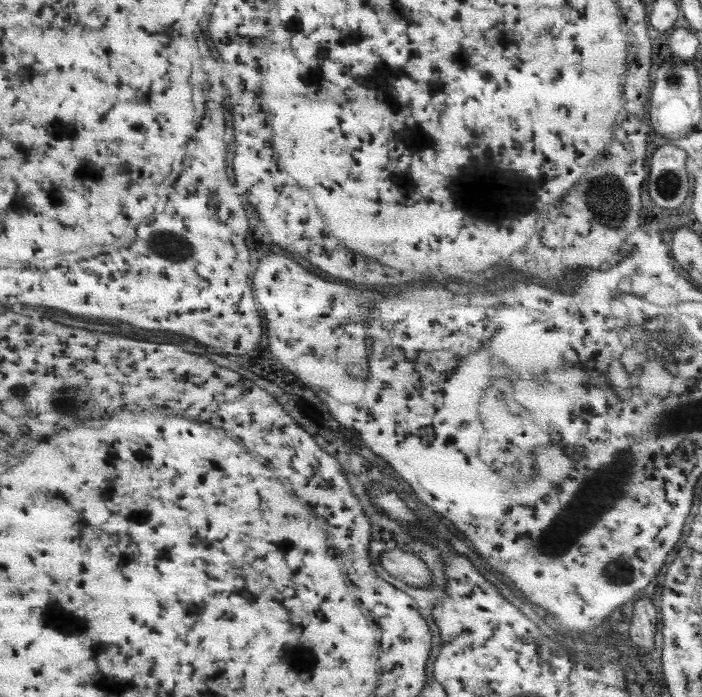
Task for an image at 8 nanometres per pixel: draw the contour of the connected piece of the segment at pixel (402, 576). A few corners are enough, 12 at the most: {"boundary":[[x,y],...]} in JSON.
{"boundary":[[389,550],[381,566],[411,586],[433,582],[429,566],[405,550]]}

